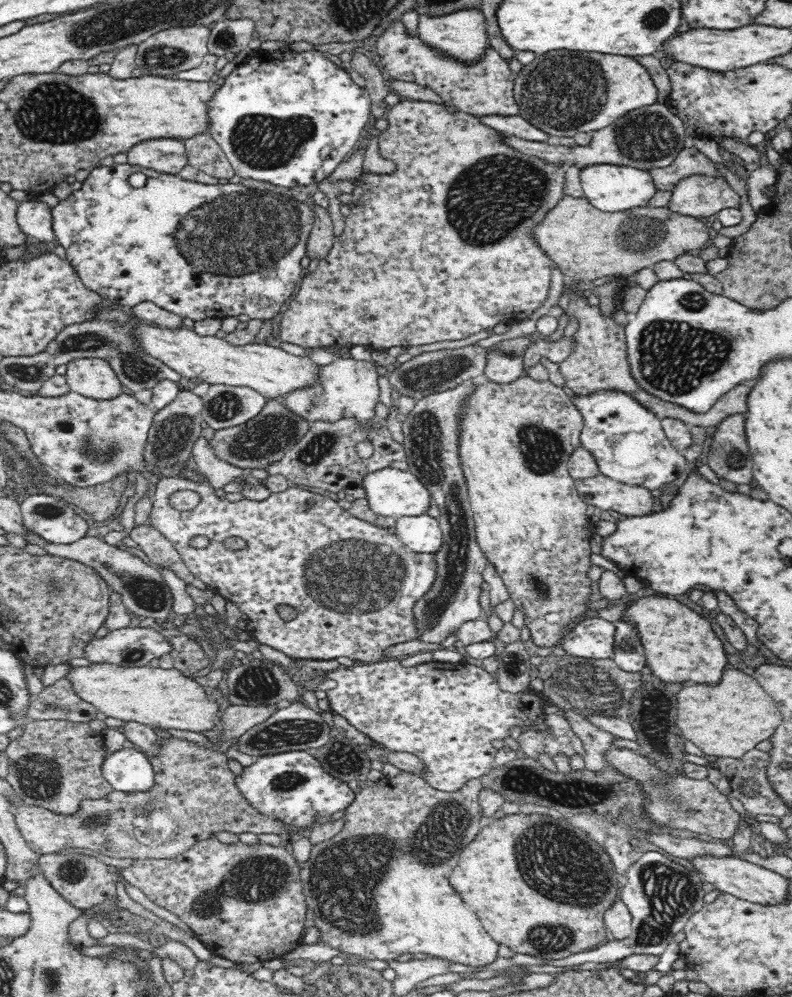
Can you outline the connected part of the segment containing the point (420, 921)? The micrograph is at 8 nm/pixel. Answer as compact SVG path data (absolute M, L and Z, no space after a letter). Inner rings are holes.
M400 771L396 776L384 776L377 780L374 786L364 786L355 793L354 802L344 810L344 827L334 838L316 844L311 849L311 855L301 867L300 876L306 895L306 904L310 912L310 923L321 932L321 940L326 945L350 952L356 957L371 958L372 960L395 960L400 954L428 954L452 963L484 966L498 958L498 943L486 932L476 913L460 898L460 893L449 883L449 874L458 864L459 854L469 842L478 836L483 825L483 812L479 803L479 792L483 786L479 778L472 778L462 784L462 788L454 792L444 792L435 789L422 776L413 772Z

